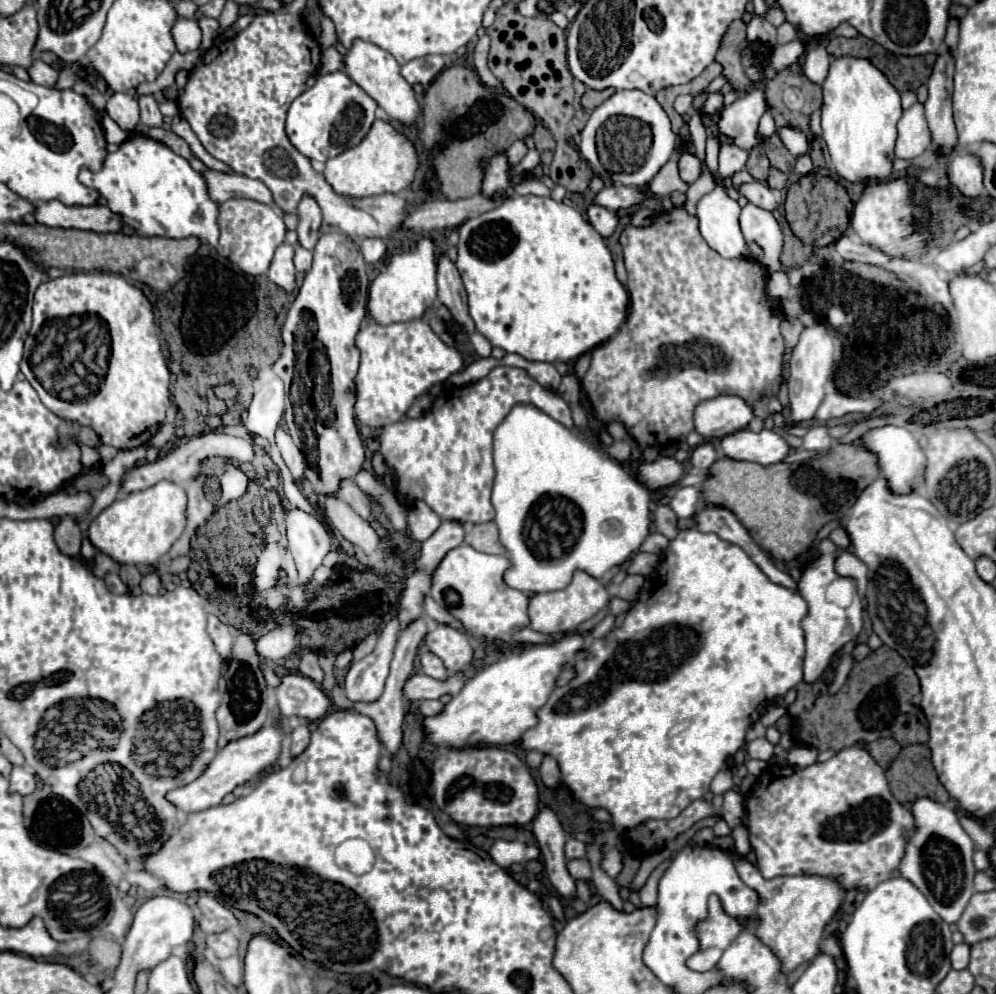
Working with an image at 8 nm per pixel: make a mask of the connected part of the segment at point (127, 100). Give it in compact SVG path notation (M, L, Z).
M113 93L105 111L123 131L133 131L139 125L139 105L129 93Z

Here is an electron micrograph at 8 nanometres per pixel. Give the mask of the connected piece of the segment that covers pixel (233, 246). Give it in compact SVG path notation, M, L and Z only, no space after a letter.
M231 199L219 203L219 229L221 229L221 255L243 269L247 275L265 275L275 249L285 241L287 227L283 217L259 201Z

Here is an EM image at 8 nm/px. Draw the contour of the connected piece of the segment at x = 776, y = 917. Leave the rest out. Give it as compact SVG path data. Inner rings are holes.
M733 853L733 859L735 859L735 869L743 879L743 883L753 891L757 891L759 897L759 905L757 905L759 923L755 935L779 957L779 961L783 961L783 973L791 975L797 967L809 963L819 951L823 929L837 913L845 897L845 889L837 885L835 879L817 877L817 875L763 879L757 865L753 865L747 857Z

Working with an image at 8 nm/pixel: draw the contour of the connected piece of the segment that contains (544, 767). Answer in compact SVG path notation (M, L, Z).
M543 755L543 763L539 767L539 773L541 773L541 779L547 787L553 787L559 783L559 775L561 775L559 765L551 755Z

